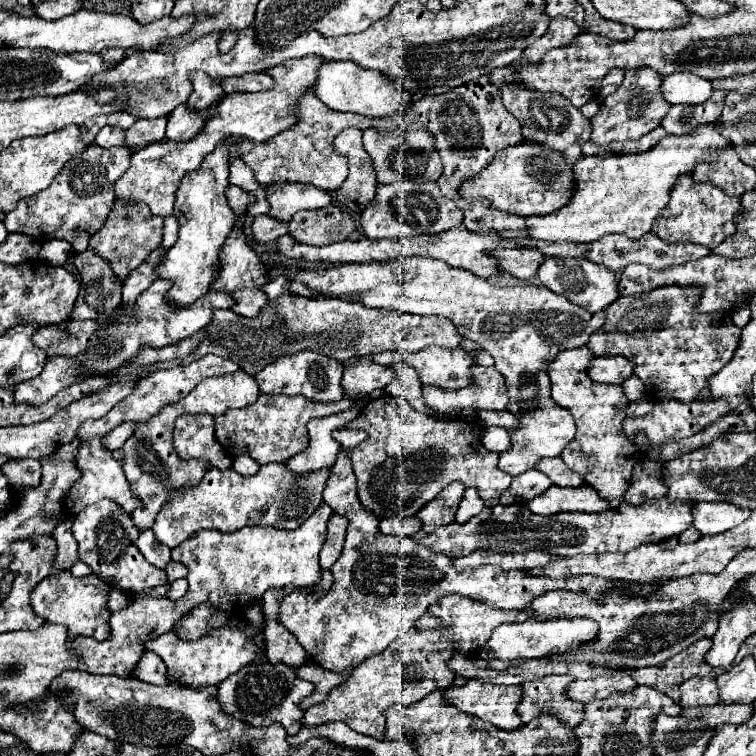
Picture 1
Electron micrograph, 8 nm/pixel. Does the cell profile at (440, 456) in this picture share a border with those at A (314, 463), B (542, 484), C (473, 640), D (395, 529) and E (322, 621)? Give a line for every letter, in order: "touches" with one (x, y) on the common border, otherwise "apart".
A: touches (356, 416)
B: touches (508, 487)
C: apart
D: touches (397, 516)
E: touches (353, 470)

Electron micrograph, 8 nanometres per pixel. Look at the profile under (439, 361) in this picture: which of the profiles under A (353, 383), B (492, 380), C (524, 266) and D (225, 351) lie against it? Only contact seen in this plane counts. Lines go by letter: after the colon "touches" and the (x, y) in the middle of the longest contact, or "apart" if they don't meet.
A: touches (378, 363)
B: touches (453, 388)
C: apart
D: touches (413, 350)

